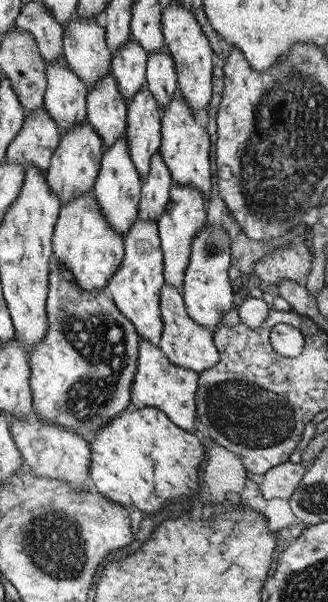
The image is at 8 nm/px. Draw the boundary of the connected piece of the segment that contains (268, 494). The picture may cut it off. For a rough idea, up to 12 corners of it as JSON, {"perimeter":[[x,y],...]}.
{"perimeter":[[285,462],[263,474],[259,492],[267,502],[289,500],[307,468]]}

